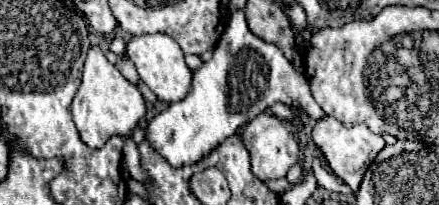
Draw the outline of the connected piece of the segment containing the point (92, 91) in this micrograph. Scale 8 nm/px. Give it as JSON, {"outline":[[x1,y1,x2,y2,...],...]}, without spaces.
{"outline":[[92,47,84,63,82,85,78,87,72,101,72,117,80,131,82,141,88,147,100,149,114,135,128,137,138,127,144,115,146,115,146,101,138,91,138,87,128,79,124,79,124,75,106,59,106,55,98,47]]}

